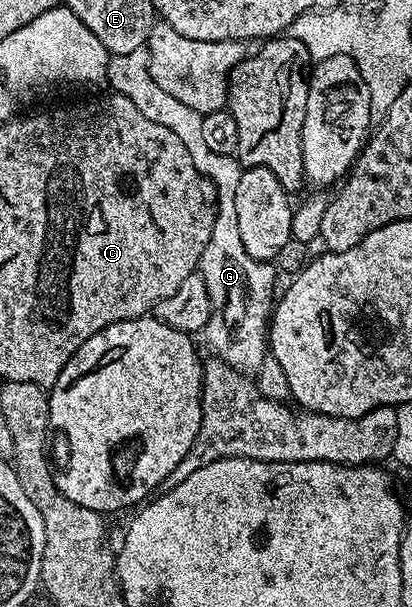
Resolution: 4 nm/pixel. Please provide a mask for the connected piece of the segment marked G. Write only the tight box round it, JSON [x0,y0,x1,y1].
[107,46,279,373]

